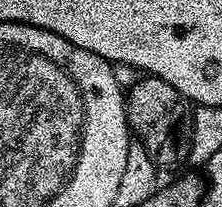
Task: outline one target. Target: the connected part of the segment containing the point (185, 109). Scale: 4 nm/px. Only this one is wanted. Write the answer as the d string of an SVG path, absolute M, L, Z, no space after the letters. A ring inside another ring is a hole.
M145 75L127 89L126 103L129 129L135 139L148 148L157 166L161 169L176 168L189 159L194 108L181 92L170 86L170 82L162 82L162 78L157 76Z

